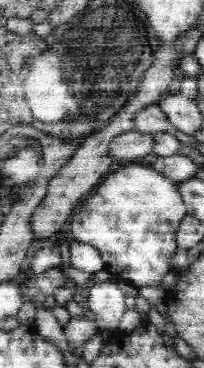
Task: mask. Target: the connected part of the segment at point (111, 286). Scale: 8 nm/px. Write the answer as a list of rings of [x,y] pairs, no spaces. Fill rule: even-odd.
[[[118,281],[99,282],[92,286],[86,307],[94,313],[96,325],[100,330],[119,332],[120,322],[126,305],[126,295],[118,287]]]

